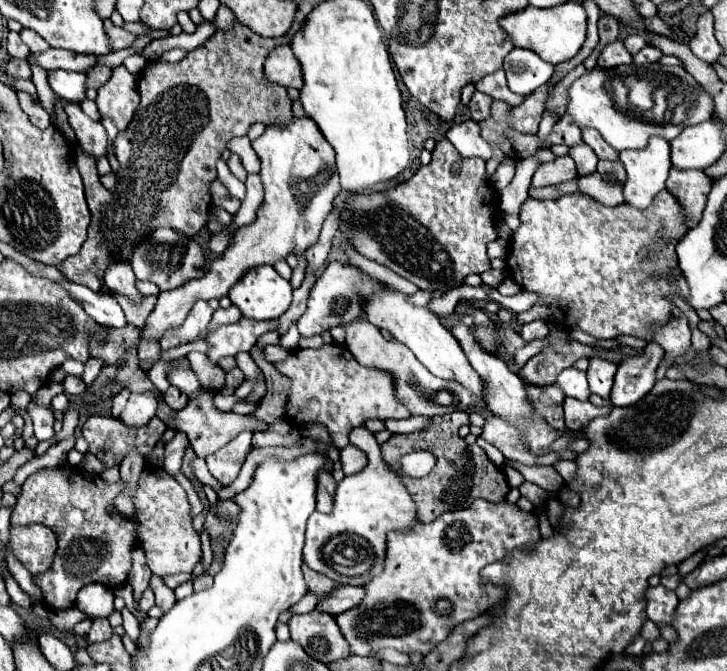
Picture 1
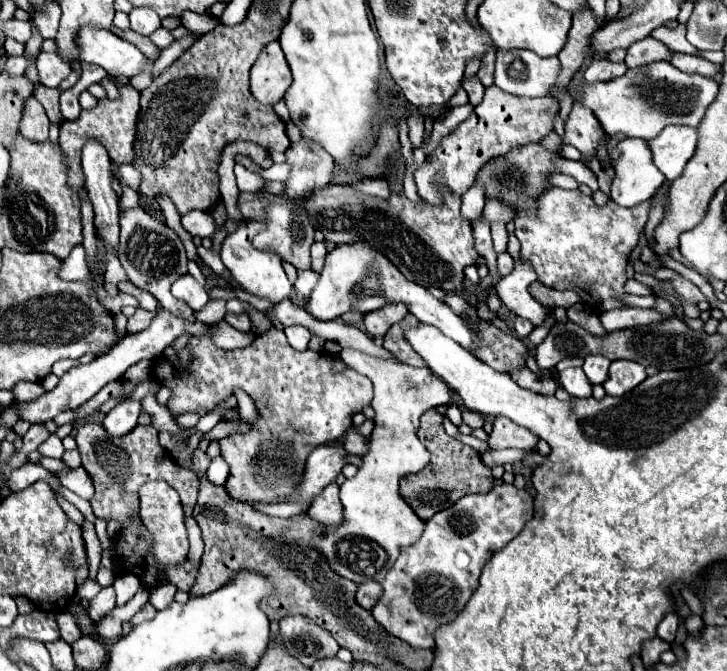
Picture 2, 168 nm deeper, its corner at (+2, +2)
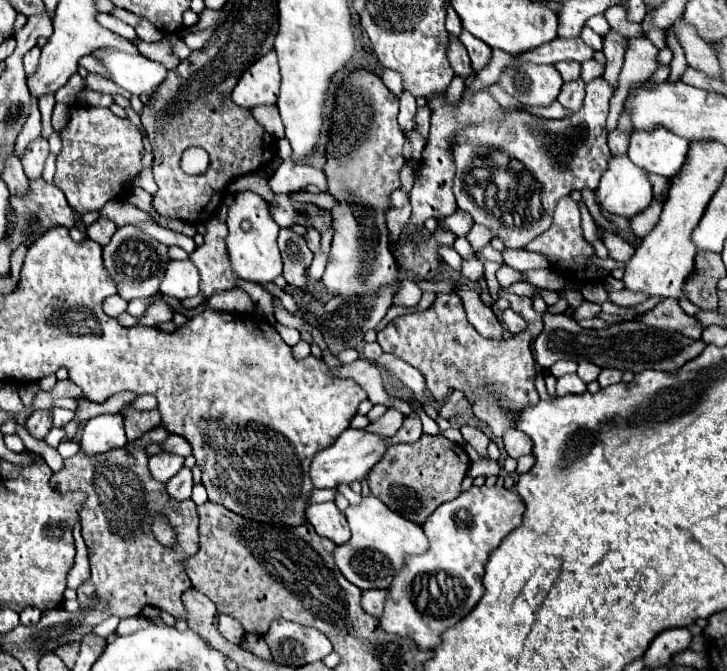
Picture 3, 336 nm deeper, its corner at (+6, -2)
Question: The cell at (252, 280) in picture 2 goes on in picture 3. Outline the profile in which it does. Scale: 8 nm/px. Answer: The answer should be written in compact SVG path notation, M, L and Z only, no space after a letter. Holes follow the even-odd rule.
M238 191L234 195L234 203L228 207L228 253L234 271L252 283L274 281L282 273L282 257L276 245L280 227L274 223L270 215L270 203L252 191Z

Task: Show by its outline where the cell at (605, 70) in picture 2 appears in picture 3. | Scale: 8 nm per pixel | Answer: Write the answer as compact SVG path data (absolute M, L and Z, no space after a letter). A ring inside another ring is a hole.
M596 77L586 85L584 107L572 113L572 117L554 121L554 119L536 117L524 109L504 109L504 119L498 123L486 121L474 127L466 127L452 141L452 159L456 165L452 191L458 207L468 211L478 225L488 227L492 235L504 243L506 249L522 249L532 239L542 235L552 225L552 213L556 209L556 203L562 197L570 195L570 191L574 189L594 191L596 183L600 181L602 173L608 167L610 149L606 145L606 137L608 137L606 117L608 117L608 101L612 93L614 89L602 77Z

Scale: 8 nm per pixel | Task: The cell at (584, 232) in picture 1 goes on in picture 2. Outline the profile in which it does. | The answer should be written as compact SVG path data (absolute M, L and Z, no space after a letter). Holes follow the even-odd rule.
M558 187L546 189L542 195L536 197L536 213L520 211L514 217L514 223L516 223L514 235L520 241L520 259L534 267L540 283L558 291L566 291L566 289L574 291L590 307L598 307L600 311L628 307L622 301L622 297L626 295L624 283L628 281L626 263L644 231L652 205L654 201L650 199L648 203L640 203L640 207L632 207L632 209L620 207L614 201L608 201L604 207L598 207L592 197L584 195L578 189L576 191L566 191Z

